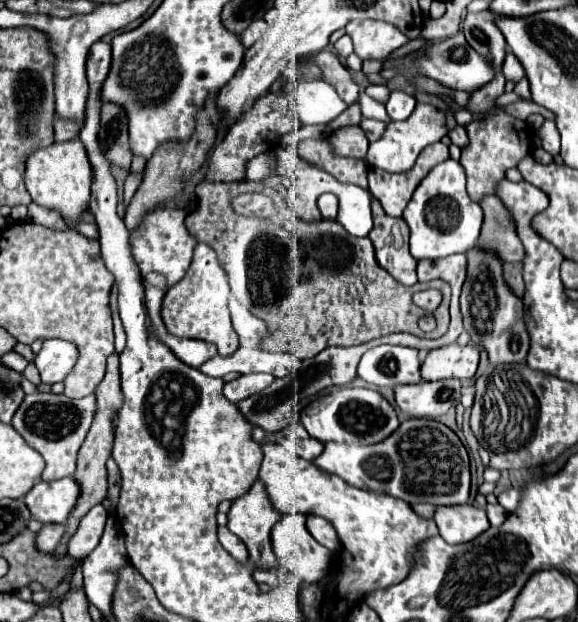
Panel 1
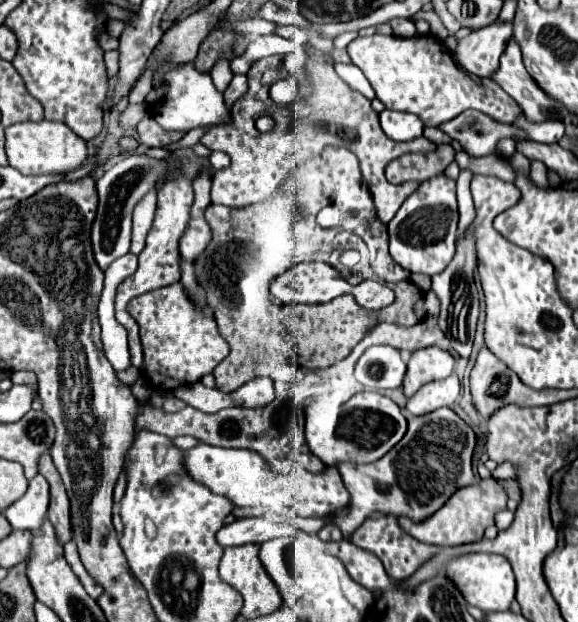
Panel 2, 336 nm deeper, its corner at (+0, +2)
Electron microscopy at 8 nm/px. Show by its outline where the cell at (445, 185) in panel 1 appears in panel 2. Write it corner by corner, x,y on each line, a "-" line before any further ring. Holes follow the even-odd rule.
445,174
421,182
419,188
401,204
395,218
387,224
389,252
393,260
405,270
433,276
443,272
443,268
447,268
447,264
453,260
457,242
457,222
459,222
455,186
457,186
455,180
447,178

